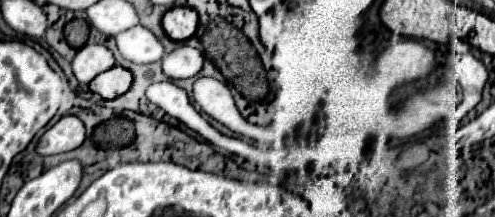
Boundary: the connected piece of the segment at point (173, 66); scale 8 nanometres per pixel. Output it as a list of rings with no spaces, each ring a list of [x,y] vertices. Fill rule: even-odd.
[[[178,46],[174,52],[162,58],[164,74],[172,80],[196,76],[202,70],[202,64],[204,64],[202,52],[190,46]]]

